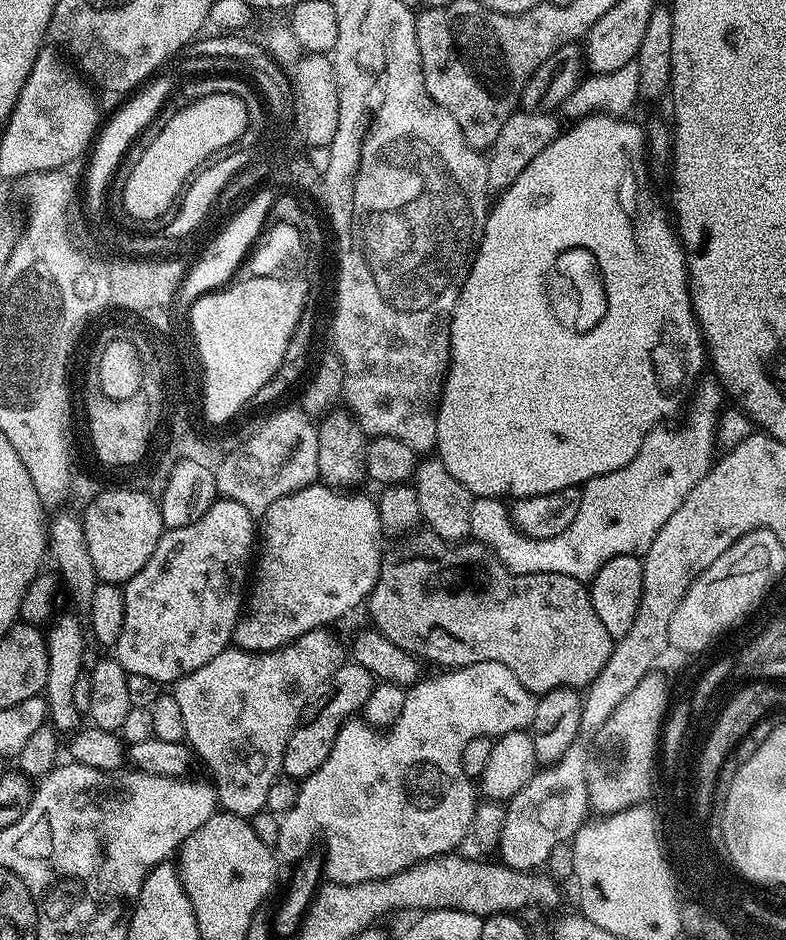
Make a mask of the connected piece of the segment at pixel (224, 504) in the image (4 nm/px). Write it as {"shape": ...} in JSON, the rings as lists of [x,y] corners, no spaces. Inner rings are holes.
{"shape":[[[217,498],[198,522],[165,531],[154,554],[150,554],[150,562],[146,562],[146,566],[142,566],[142,570],[123,585],[126,618],[122,621],[122,634],[118,634],[114,658],[128,675],[142,674],[161,686],[168,686],[198,670],[198,666],[206,666],[210,658],[218,658],[218,654],[233,643],[236,624],[246,604],[250,565],[257,540],[258,524],[254,513],[246,510],[242,502],[223,498]]]}

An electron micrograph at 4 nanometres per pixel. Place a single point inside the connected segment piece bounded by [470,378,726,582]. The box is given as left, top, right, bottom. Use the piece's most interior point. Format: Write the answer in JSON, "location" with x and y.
{"location":[620,513]}

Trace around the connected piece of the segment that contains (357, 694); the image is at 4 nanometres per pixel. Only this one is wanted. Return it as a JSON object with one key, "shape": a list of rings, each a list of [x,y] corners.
{"shape":[[[351,662],[340,663],[322,694],[317,695],[304,709],[294,734],[290,734],[290,742],[286,742],[282,769],[285,777],[296,782],[303,781],[304,777],[318,770],[322,762],[326,762],[326,754],[330,754],[330,746],[338,730],[345,720],[355,717],[363,709],[366,698],[370,698],[373,683],[373,676],[362,666]]]}

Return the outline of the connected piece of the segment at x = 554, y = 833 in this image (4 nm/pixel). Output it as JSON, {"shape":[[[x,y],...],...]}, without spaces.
{"shape":[[[577,742],[555,764],[541,767],[518,794],[506,804],[506,826],[502,826],[498,847],[499,863],[519,872],[547,865],[556,846],[569,843],[590,816],[586,774],[589,749]]]}

